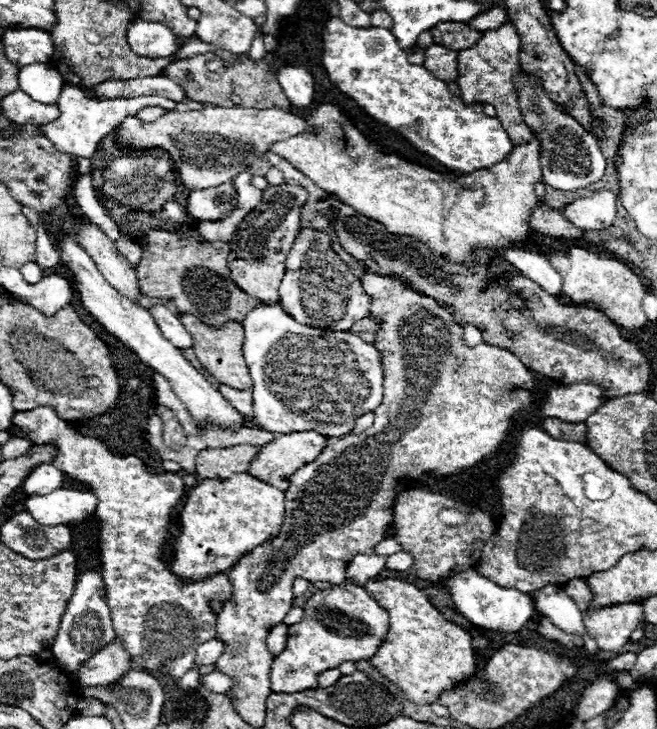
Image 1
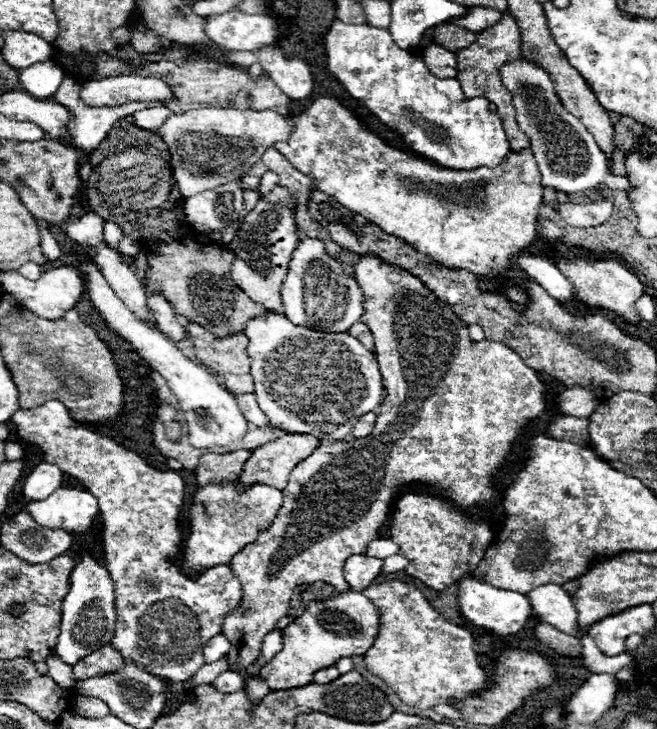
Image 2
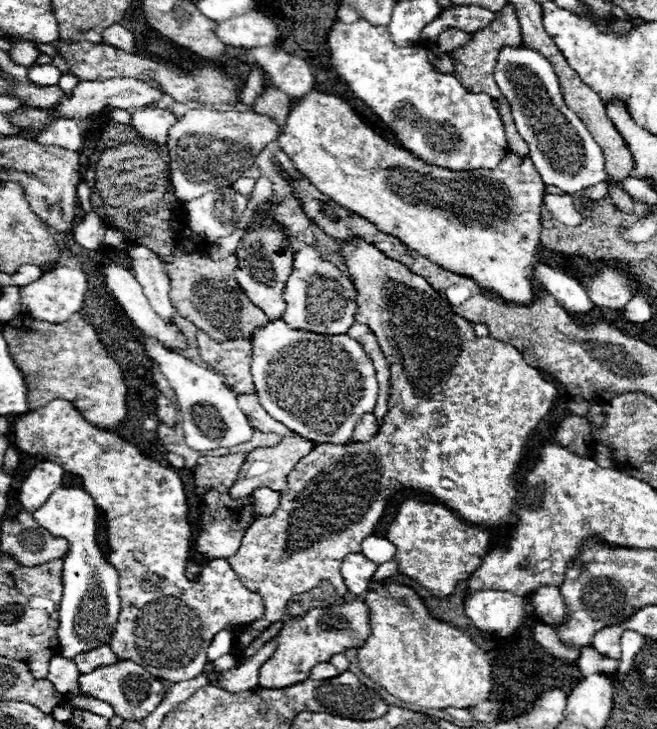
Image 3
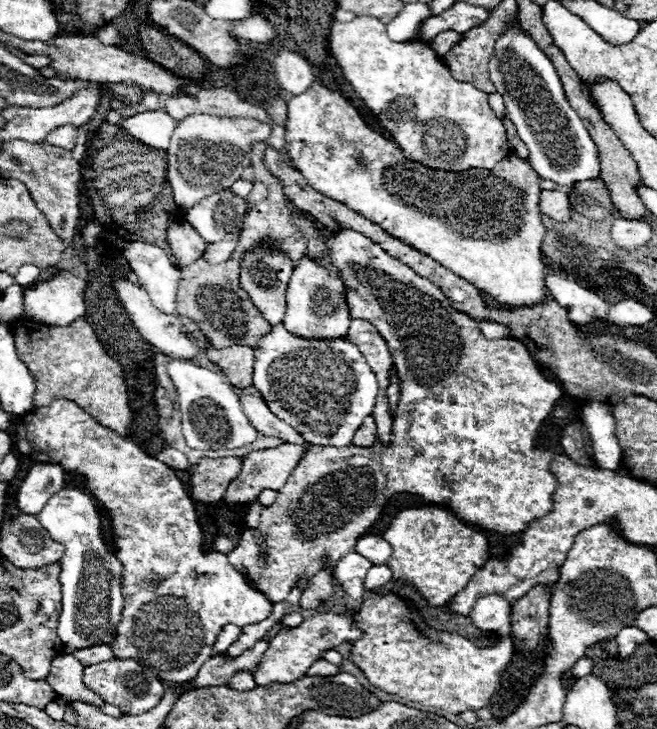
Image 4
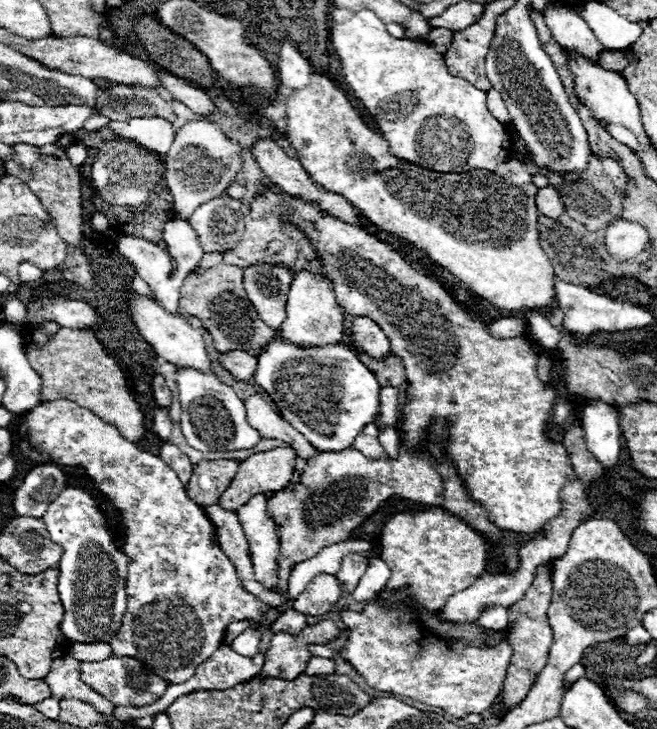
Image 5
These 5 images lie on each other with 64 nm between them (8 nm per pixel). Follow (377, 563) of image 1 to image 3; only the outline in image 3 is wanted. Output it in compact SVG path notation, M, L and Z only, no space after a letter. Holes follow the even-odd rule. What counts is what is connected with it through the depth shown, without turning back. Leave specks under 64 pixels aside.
M350 554L346 556L346 560L342 560L342 578L344 584L348 588L348 592L356 598L364 596L370 588L370 576L374 574L378 566L374 562L370 562L364 554Z

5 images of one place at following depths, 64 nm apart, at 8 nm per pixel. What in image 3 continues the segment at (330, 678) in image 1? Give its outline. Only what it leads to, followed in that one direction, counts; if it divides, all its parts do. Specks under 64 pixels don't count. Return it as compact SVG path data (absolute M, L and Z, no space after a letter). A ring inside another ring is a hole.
M330 662L316 664L316 666L310 670L310 678L314 678L314 680L326 680L326 678L334 678L334 676L338 676L338 670L336 670Z

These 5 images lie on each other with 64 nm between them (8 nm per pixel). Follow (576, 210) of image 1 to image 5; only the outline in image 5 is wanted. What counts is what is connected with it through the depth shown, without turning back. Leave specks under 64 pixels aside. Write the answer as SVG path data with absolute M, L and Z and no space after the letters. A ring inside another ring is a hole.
M538 188L536 192L536 208L540 214L558 218L564 214L564 206L558 198L558 192L554 188Z

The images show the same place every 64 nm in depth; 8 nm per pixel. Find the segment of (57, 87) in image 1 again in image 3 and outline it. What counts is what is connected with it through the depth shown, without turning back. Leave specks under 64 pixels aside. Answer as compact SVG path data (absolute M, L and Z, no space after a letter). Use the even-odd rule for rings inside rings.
M52 64L30 66L30 80L32 80L32 82L36 82L36 84L50 86L50 84L56 84L60 76L62 76L62 74L60 74L60 72L58 72L58 68L54 68Z

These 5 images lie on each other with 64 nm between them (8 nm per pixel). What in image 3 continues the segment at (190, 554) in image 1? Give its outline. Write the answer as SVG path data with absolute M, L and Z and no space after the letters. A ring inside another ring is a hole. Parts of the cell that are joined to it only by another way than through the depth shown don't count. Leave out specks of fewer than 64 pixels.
M258 488L254 496L242 498L242 500L232 500L226 492L206 492L204 494L204 506L200 508L200 532L196 538L196 552L198 556L204 558L228 558L232 556L242 542L242 536L246 528L252 524L252 514L256 516L268 516L278 508L280 502L280 492L270 490L270 488Z

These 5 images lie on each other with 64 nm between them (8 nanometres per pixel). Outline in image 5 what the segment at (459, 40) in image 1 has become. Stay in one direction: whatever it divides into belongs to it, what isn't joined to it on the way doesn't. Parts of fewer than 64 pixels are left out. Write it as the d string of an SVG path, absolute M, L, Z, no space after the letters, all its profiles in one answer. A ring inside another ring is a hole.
M432 28L428 32L428 38L426 38L426 42L434 44L434 48L438 48L438 52L442 52L442 54L446 52L450 40L452 40L452 32L446 28Z

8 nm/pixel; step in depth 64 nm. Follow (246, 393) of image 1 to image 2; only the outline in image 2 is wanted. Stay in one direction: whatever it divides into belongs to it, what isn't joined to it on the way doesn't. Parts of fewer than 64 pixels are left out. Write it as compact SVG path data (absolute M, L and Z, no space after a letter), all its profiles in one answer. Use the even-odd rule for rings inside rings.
M238 394L236 396L236 402L242 410L242 414L246 416L246 420L258 428L270 428L270 430L276 430L270 420L266 418L266 414L260 410L258 402L256 402L256 396L254 394Z

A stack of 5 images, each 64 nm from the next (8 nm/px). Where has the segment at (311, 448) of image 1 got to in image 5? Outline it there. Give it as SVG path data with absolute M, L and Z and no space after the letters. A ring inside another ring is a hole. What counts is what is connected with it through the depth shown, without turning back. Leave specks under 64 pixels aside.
M288 446L288 448L274 448L268 452L256 452L250 458L240 462L240 468L236 472L236 476L232 478L230 486L224 490L218 506L222 506L228 512L236 512L242 504L246 504L252 496L260 494L260 492L268 492L268 490L282 490L294 472L294 462L296 462L296 452Z

